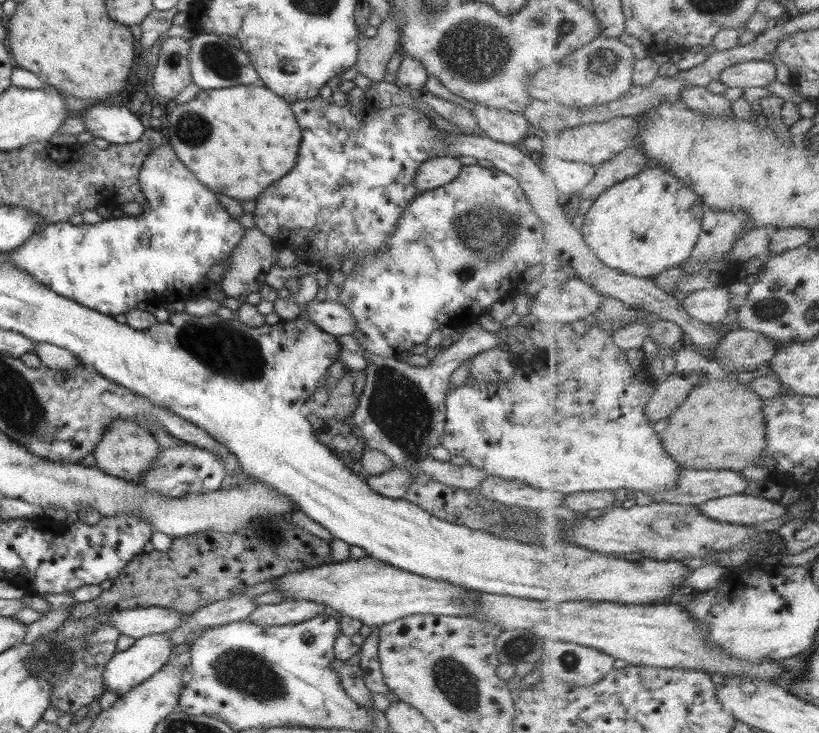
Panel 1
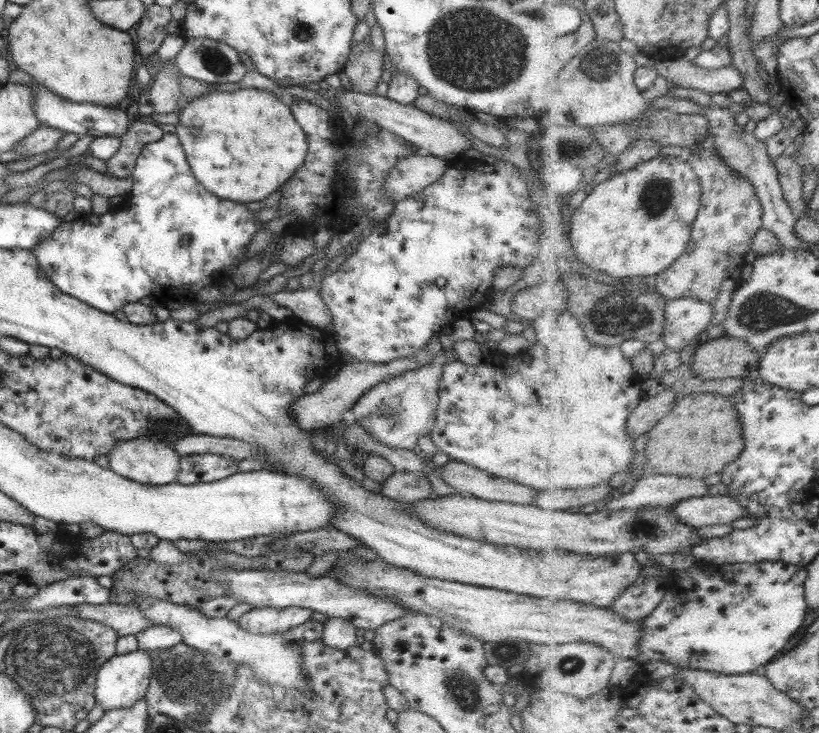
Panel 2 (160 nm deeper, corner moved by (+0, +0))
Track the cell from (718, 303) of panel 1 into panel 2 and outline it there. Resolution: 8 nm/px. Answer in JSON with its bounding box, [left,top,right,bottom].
[662,298,715,351]

